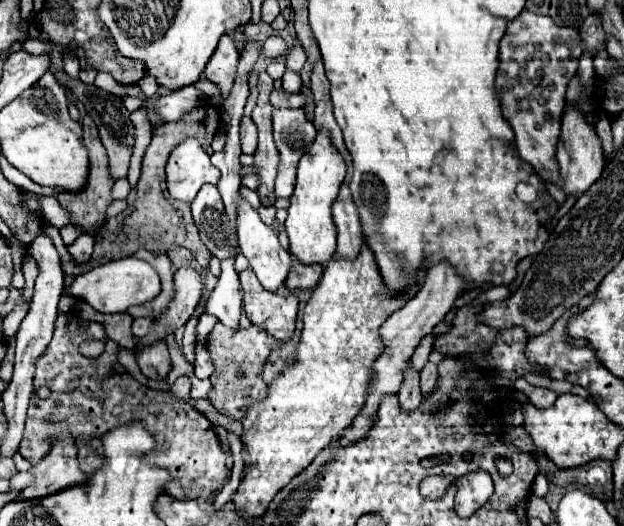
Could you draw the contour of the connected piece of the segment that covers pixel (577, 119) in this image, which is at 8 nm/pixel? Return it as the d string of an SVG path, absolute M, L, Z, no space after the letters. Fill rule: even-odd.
M567 108L563 114L563 122L561 122L561 136L559 136L559 144L557 144L557 162L559 162L559 176L563 180L561 190L569 196L579 198L585 190L589 190L597 178L601 176L603 168L605 168L605 158L603 158L603 150L601 150L601 140L595 132L595 128L591 128L583 114L575 108Z

